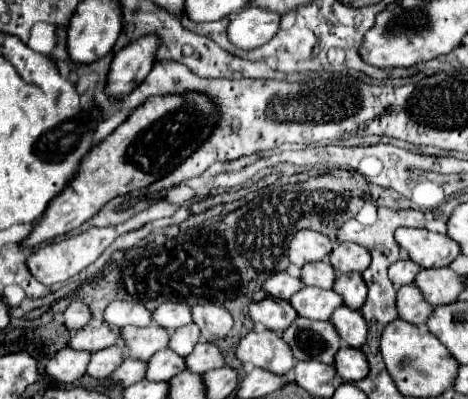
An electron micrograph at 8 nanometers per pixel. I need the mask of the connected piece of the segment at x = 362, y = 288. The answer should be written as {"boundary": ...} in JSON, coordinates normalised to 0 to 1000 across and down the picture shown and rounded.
{"boundary":[[[765,682],[748,687],[726,687],[714,707],[714,732],[731,742],[739,767],[752,767],[756,777],[769,777],[774,762],[782,757],[782,712]]]}

